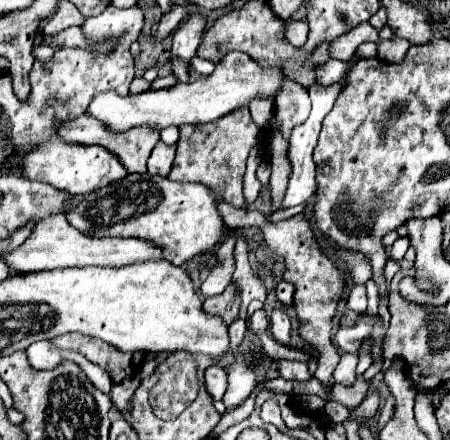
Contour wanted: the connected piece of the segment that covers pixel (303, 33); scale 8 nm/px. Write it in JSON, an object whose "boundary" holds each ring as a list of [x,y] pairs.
{"boundary":[[[290,19],[286,23],[286,39],[294,45],[294,47],[302,47],[304,41],[308,37],[308,25],[304,21],[294,21]]]}

